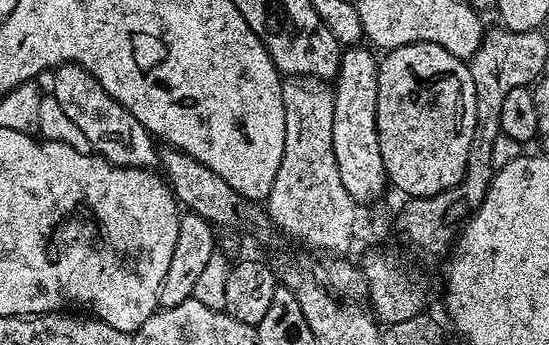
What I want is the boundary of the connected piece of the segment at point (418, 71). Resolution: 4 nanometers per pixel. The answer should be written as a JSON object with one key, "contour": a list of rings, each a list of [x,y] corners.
{"contour":[[[416,42],[407,46],[396,47],[389,50],[378,63],[378,98],[376,99],[376,131],[380,139],[380,159],[384,159],[386,180],[394,185],[400,192],[406,193],[407,198],[431,197],[440,195],[460,183],[464,179],[464,171],[468,167],[468,151],[472,147],[472,135],[476,131],[476,87],[472,87],[470,66],[465,60],[449,54],[443,47],[436,43]]]}

